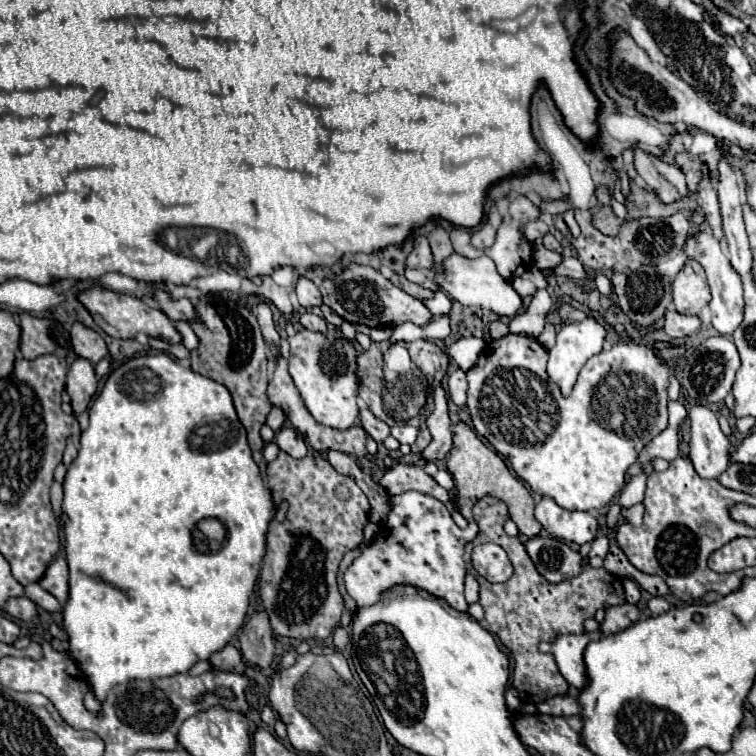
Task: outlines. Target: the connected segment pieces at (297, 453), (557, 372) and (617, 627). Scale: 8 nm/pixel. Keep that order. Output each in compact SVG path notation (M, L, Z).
M281 428L275 436L275 442L283 452L287 452L293 458L303 458L307 454L307 444L303 436L299 436L299 432L295 432L293 428Z
M585 318L581 322L573 322L573 324L565 324L559 332L557 332L557 344L549 350L549 364L547 364L547 374L549 378L561 388L563 396L571 394L573 384L577 382L577 374L583 368L583 364L601 352L605 342L605 328L595 320L595 318Z
M621 604L621 606L611 606L607 608L605 614L605 622L601 626L603 636L621 632L623 628L629 628L631 624L635 624L641 618L641 612L635 604Z

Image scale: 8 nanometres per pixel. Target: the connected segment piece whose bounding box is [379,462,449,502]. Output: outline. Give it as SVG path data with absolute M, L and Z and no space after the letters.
M397 462L381 476L379 484L387 490L387 494L401 494L407 490L415 490L421 494L429 494L441 502L449 500L449 492L443 486L439 486L423 468L415 464Z

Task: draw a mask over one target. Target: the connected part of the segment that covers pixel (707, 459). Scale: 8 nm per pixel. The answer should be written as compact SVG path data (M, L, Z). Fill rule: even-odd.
M691 406L689 424L689 456L697 474L701 478L719 478L731 464L729 454L733 444L721 432L715 412L711 412L707 406Z

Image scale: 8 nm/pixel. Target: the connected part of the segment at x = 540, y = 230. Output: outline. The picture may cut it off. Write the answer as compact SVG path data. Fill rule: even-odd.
M543 221L528 223L523 229L523 236L532 244L541 244L546 234L550 232L550 228Z

